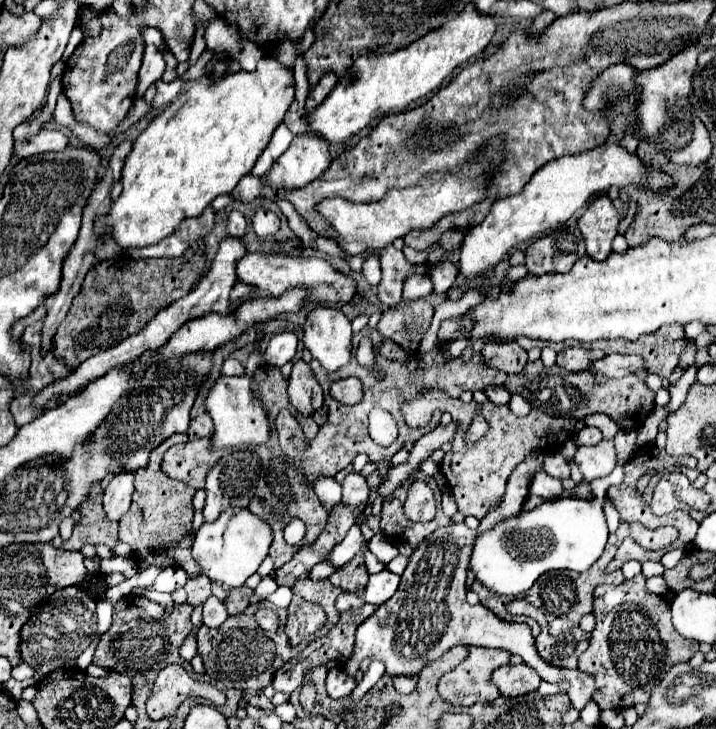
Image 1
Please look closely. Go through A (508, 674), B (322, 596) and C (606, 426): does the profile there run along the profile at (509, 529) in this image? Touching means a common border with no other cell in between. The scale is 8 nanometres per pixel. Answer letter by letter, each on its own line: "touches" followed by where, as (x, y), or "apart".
A: apart
B: apart
C: apart

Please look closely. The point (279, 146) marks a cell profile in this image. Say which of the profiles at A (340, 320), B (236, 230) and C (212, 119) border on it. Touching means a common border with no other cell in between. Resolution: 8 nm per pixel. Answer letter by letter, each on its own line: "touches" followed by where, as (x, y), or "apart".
A: apart
B: apart
C: touches (266, 146)

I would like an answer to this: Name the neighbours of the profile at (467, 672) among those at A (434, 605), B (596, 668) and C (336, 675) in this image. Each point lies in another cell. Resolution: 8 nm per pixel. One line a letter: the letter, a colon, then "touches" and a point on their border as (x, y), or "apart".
A: touches (490, 648)
B: apart
C: apart

